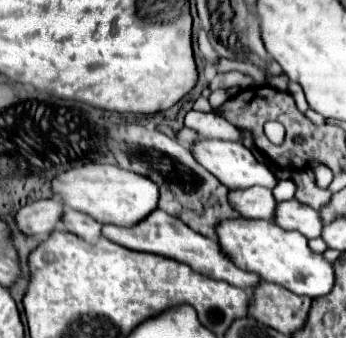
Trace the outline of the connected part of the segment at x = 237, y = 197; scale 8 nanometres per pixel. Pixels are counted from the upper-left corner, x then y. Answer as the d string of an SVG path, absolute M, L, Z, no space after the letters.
M248 187L228 191L228 203L246 219L272 219L276 199L266 187Z

